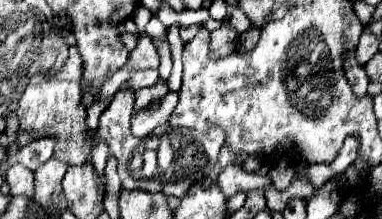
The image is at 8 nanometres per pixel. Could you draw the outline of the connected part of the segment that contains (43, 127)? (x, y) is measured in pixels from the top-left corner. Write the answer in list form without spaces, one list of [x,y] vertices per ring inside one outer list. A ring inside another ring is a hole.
[[[77,46],[69,48],[69,58],[65,66],[55,72],[53,76],[35,76],[31,78],[27,90],[23,92],[19,100],[19,130],[21,132],[33,132],[39,138],[55,138],[55,150],[53,156],[59,160],[65,160],[69,166],[81,166],[89,160],[91,144],[93,144],[93,132],[87,130],[87,110],[83,106],[83,94],[81,94],[81,54]]]

